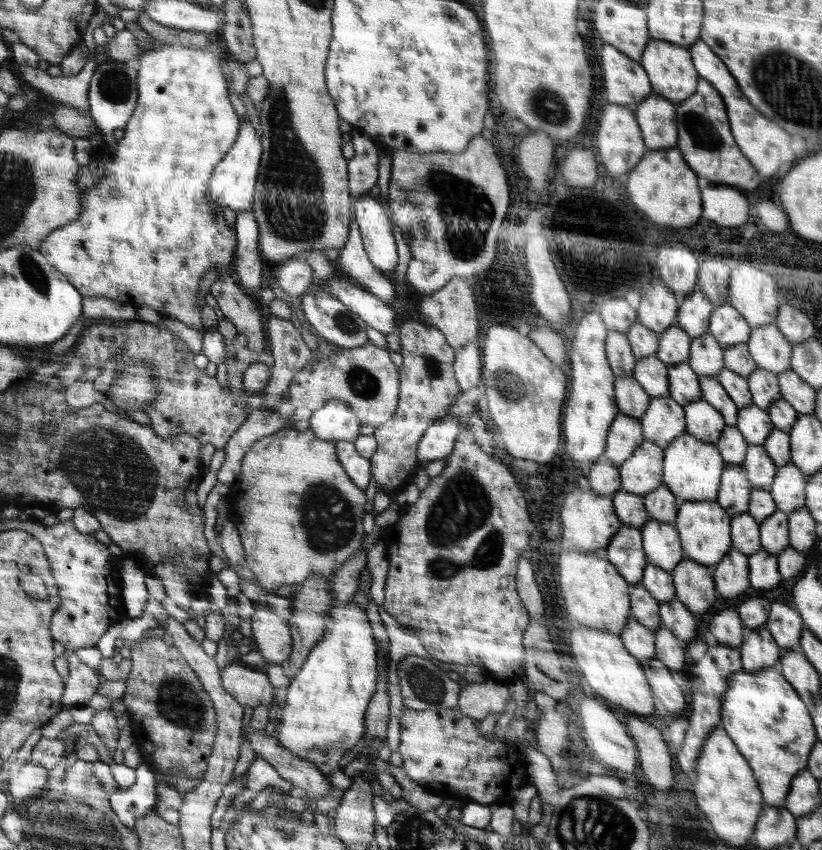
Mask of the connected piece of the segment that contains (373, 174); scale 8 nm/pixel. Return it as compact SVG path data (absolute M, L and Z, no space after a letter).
M352 132L355 154L347 160L349 177L350 202L358 202L358 198L366 196L377 185L378 158L380 147L364 133Z

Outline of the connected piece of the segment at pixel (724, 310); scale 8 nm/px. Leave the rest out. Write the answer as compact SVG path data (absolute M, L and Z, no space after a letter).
M730 303L715 307L709 320L710 333L724 349L748 342L751 326Z

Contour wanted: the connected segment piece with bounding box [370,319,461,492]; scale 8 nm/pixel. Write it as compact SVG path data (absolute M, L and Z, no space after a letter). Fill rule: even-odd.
M401 320L397 332L400 335L400 354L403 364L399 371L399 401L394 416L375 427L376 452L370 458L372 488L374 491L392 490L419 467L417 448L426 429L437 420L452 416L451 407L458 399L458 386L453 365L455 352L445 336L432 324L420 324L413 320Z

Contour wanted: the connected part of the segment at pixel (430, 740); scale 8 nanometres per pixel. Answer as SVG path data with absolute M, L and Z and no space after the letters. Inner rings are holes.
M458 707L457 708L448 708L446 710L412 710L410 708L404 709L402 711L402 717L400 718L400 740L401 743L399 745L399 752L402 759L402 766L406 771L406 774L410 776L414 782L422 785L423 787L431 790L436 795L445 799L459 800L461 798L469 798L473 802L482 803L484 805L504 805L508 807L513 806L513 799L515 798L515 793L518 788L522 788L522 786L528 786L530 782L526 777L526 761L525 757L523 757L518 750L518 747L512 740L512 736L507 736L506 739L498 739L495 730L492 734L488 735L480 735L478 733L478 722L476 719L470 718L468 714L464 714Z

